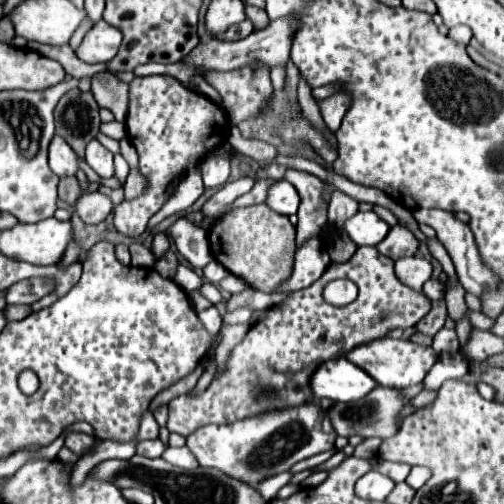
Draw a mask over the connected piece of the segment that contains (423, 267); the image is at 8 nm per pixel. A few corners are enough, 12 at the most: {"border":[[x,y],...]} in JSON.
{"border":[[420,257],[396,261],[396,277],[422,291],[432,265]]}

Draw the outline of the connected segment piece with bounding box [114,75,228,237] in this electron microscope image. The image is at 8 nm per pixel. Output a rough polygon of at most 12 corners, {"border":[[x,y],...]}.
{"border":[[170,75],[130,83],[126,131],[150,181],[124,199],[128,237],[226,141],[228,119]]}

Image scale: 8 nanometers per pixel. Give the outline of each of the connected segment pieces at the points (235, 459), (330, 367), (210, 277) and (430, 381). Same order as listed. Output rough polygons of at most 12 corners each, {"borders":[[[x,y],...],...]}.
{"borders":[[[318,403],[188,435],[202,467],[248,485],[334,449]],[[340,357],[310,377],[314,399],[346,403],[368,395],[376,381]],[[210,261],[204,267],[204,277],[210,283],[220,283],[228,271]],[[442,353],[424,379],[426,389],[440,389],[468,371],[462,353]]]}

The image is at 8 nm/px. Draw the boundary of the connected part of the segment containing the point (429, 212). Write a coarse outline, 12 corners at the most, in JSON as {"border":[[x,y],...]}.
{"border":[[416,209],[418,223],[436,231],[466,291],[494,289],[474,235],[454,213]]}

